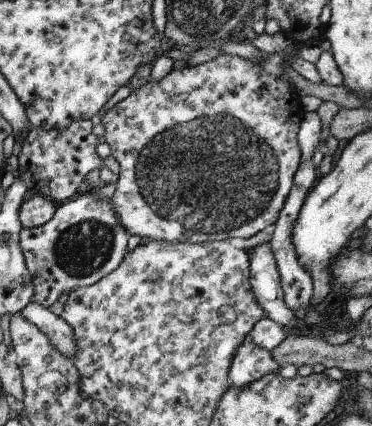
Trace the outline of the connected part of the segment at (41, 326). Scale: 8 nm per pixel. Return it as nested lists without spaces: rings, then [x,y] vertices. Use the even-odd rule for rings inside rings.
[[[28,302],[19,312],[25,320],[29,320],[41,334],[47,336],[49,344],[70,361],[75,354],[75,340],[73,330],[65,320],[43,308],[37,302]]]

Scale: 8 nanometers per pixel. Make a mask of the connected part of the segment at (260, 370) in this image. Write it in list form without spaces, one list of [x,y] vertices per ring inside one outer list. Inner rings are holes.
[[[246,338],[237,346],[237,350],[231,358],[228,382],[236,388],[241,388],[261,376],[275,374],[279,371],[280,369],[273,362],[269,351],[255,346]]]

